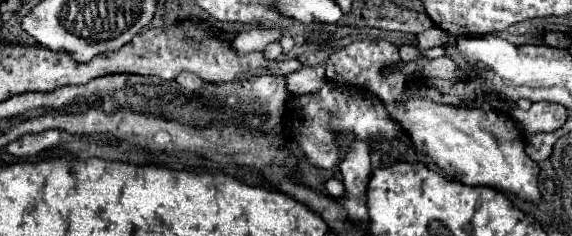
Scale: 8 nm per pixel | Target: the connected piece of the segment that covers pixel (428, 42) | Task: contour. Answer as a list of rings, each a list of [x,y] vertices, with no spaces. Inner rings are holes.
[[[432,27],[432,29],[420,33],[420,37],[418,37],[418,51],[424,53],[426,49],[444,45],[446,41],[448,41],[448,33],[446,31],[440,31],[438,27]]]

